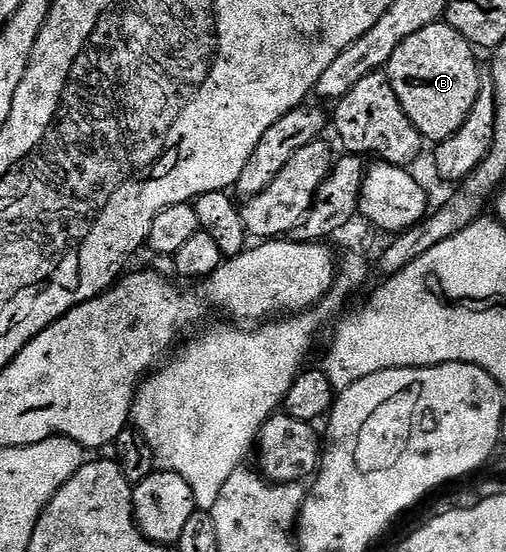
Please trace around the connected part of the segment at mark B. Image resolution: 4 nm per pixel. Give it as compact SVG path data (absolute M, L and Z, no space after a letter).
M439 22L424 26L424 30L412 34L412 38L404 38L404 42L396 46L396 54L386 63L386 77L390 79L392 90L396 90L396 98L400 98L404 114L408 114L412 126L416 126L427 141L448 138L464 126L484 79L474 55L473 44L452 30L450 24Z

